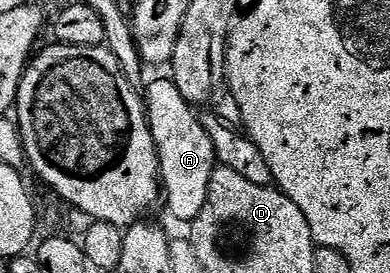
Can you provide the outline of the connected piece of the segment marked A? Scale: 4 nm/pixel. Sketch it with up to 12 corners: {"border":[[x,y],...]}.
{"border":[[174,79],[145,91],[161,192],[175,220],[201,214],[217,167],[200,113]]}

